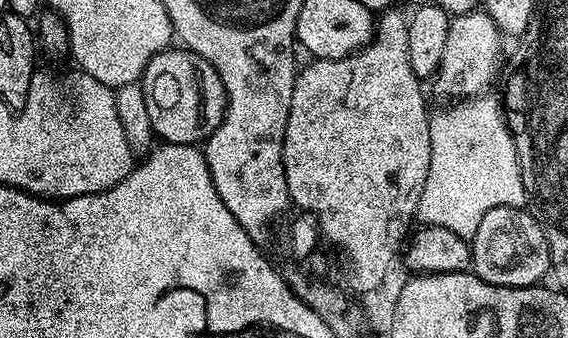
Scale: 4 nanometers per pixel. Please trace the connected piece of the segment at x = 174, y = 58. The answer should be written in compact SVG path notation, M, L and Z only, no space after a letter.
M170 47L152 57L139 84L146 99L151 127L162 142L200 146L219 127L225 114L225 88L219 71L190 49Z

